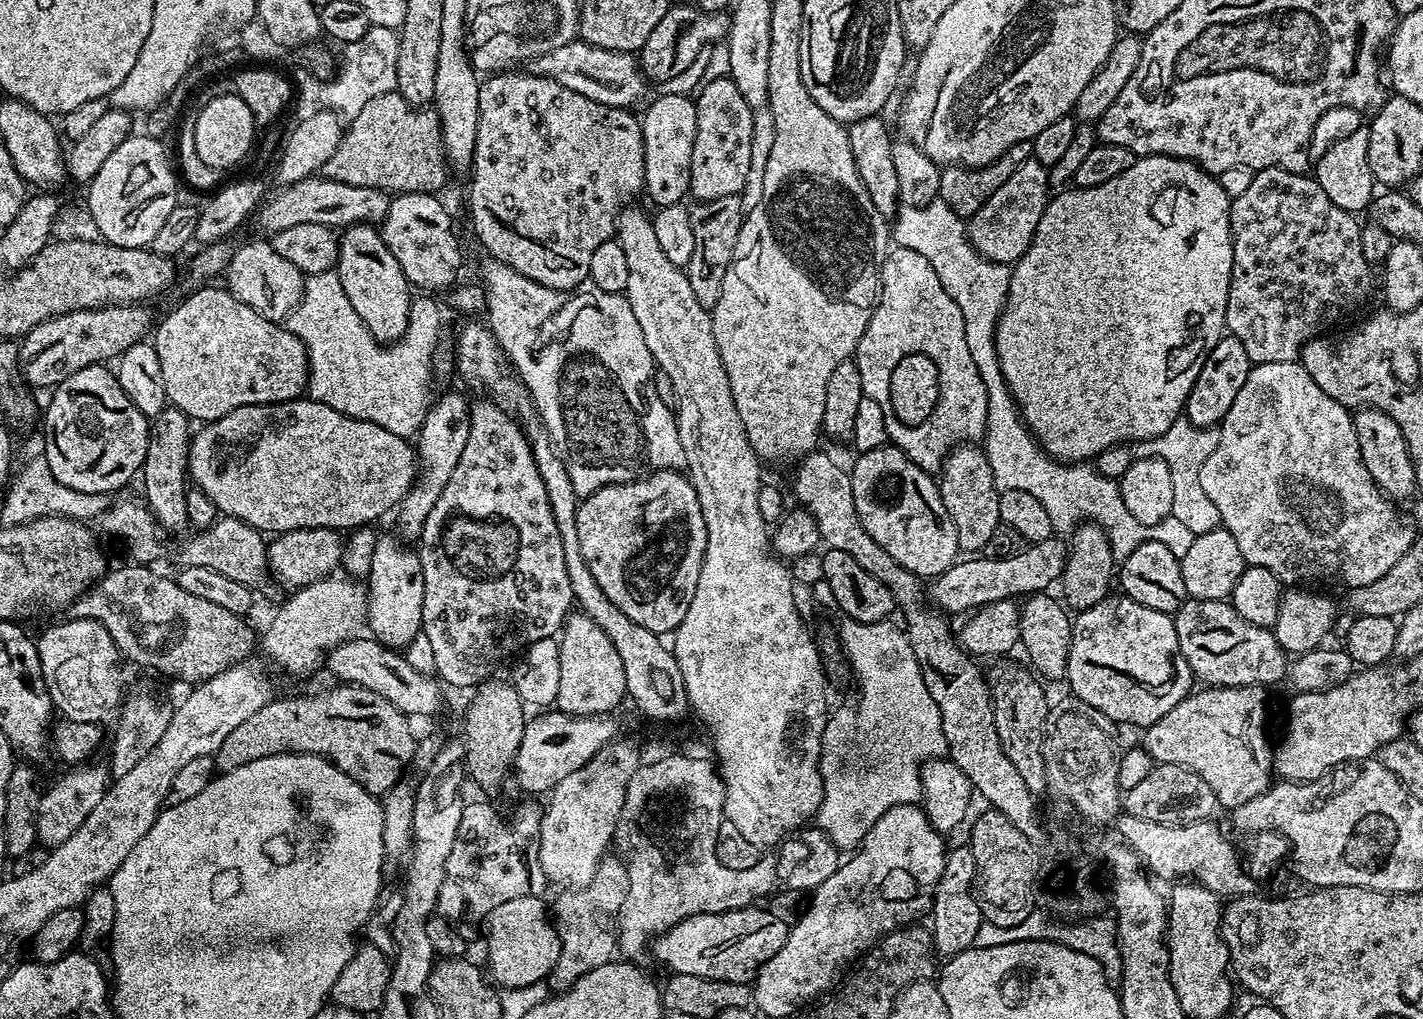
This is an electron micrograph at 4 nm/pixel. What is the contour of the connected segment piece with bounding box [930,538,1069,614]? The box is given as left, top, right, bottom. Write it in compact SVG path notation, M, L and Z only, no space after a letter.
M1053 538L1037 544L1028 544L1021 552L1016 552L1013 556L1000 556L997 560L961 559L931 581L931 603L948 614L964 611L967 613L969 610L983 608L985 604L993 604L999 600L1027 598L1033 594L1043 593L1051 589L1048 587L1055 580L1057 583L1063 577L1068 553L1065 541L1063 544L1059 538Z

